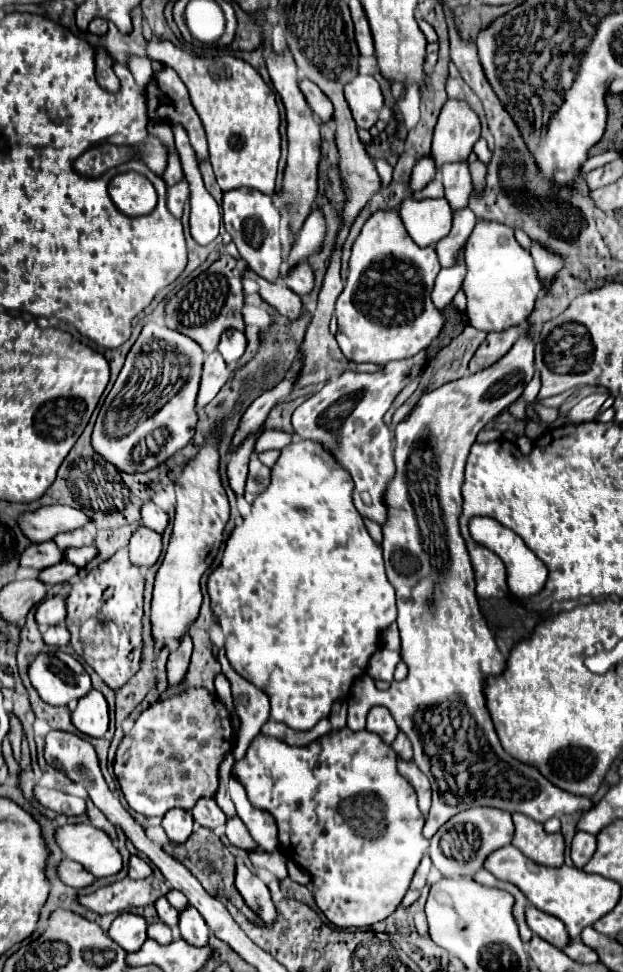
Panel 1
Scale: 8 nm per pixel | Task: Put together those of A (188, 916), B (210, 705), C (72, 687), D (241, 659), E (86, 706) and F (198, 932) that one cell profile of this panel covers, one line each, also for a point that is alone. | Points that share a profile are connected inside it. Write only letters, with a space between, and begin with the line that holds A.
A F
B
C
D
E

